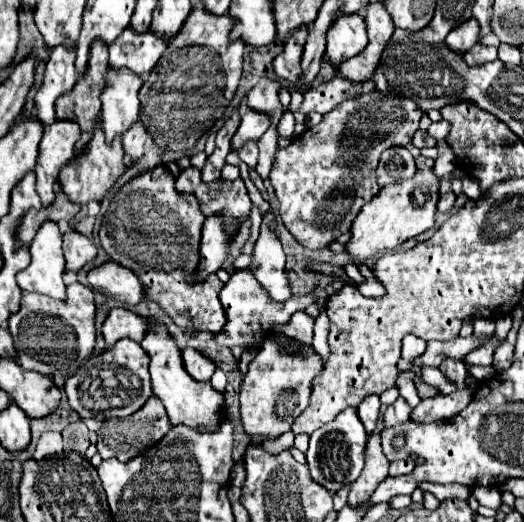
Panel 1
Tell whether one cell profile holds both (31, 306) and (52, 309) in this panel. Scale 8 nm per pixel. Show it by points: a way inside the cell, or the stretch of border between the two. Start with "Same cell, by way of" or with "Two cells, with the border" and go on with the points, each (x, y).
Same cell, by way of (42, 307)

